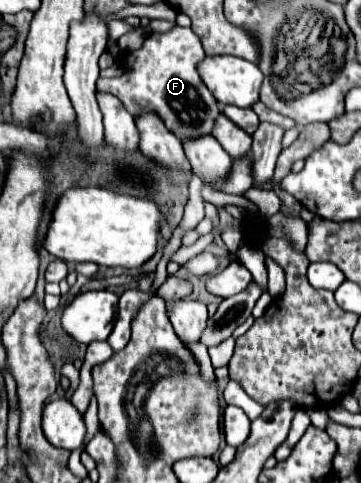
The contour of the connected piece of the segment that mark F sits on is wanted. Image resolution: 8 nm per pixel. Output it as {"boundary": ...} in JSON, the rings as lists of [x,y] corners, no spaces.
{"boundary":[[[175,26],[171,28],[169,32],[163,32],[163,34],[157,34],[153,32],[141,50],[135,50],[135,52],[129,52],[121,58],[123,62],[123,76],[119,78],[99,78],[97,82],[97,88],[103,90],[103,92],[111,92],[115,94],[125,106],[127,110],[133,114],[133,116],[139,116],[143,112],[157,112],[165,126],[179,138],[199,138],[203,134],[211,134],[213,130],[213,122],[217,118],[217,114],[221,112],[219,110],[219,104],[217,100],[213,98],[213,94],[207,90],[207,86],[203,84],[203,80],[199,78],[197,74],[197,64],[205,58],[205,52],[201,48],[201,42],[199,38],[193,34],[191,28],[181,28],[181,26]]]}

